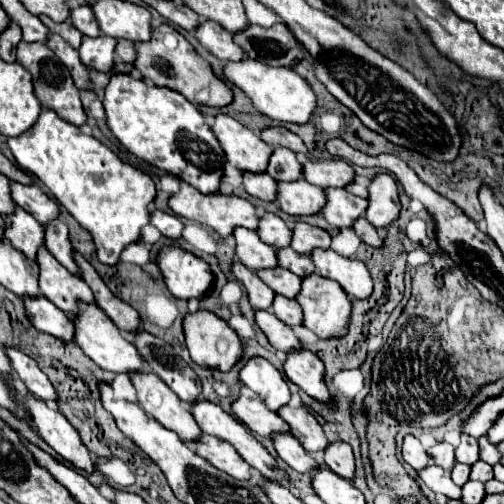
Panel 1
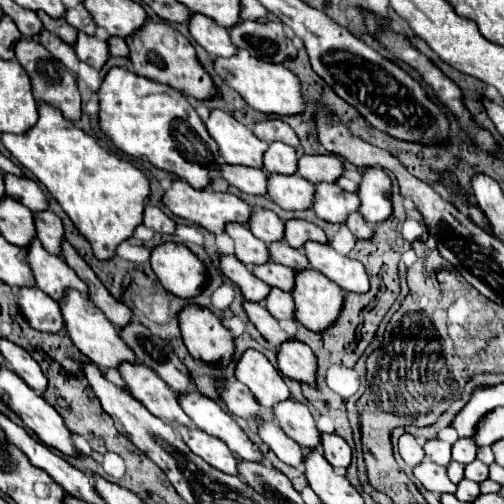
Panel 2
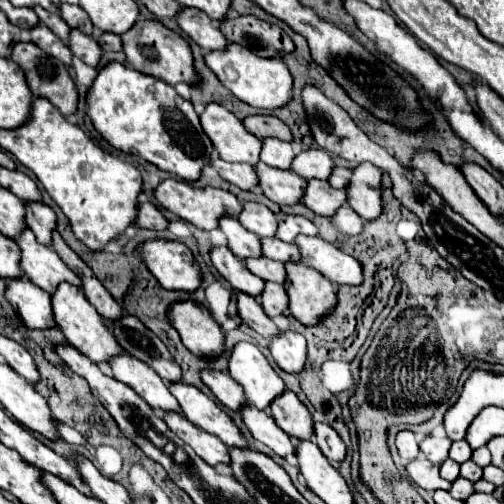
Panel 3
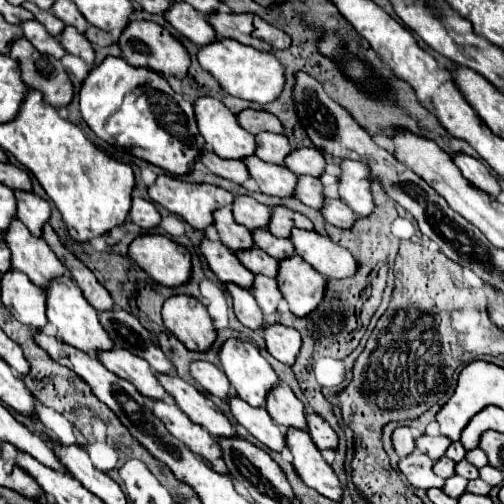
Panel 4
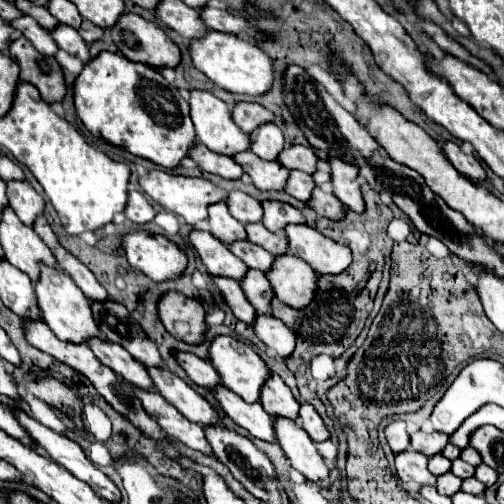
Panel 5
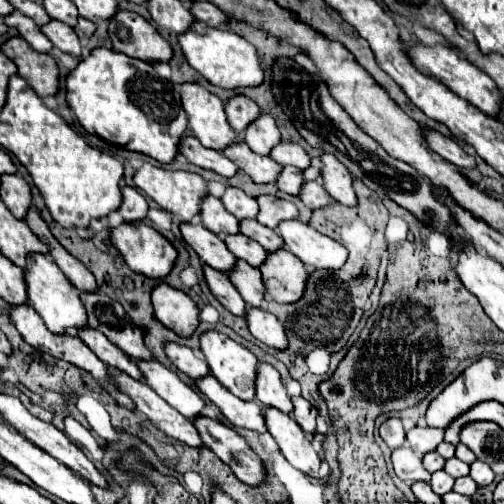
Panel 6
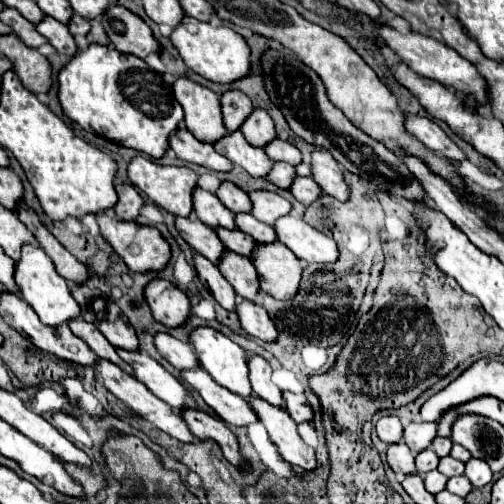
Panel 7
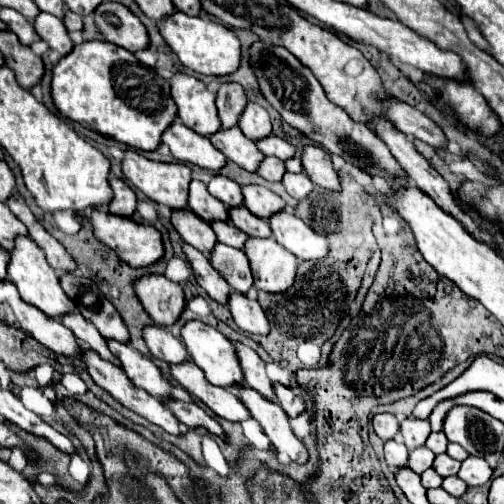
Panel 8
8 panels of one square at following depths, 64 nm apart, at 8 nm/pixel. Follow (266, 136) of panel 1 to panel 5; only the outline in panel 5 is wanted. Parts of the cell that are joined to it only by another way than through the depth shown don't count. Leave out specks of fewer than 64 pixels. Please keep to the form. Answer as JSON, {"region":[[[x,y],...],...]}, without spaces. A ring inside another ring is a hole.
{"region":[[[240,102],[232,108],[232,120],[240,126],[242,132],[254,132],[260,124],[274,122],[274,114],[266,110],[260,104],[250,104],[250,102]]]}

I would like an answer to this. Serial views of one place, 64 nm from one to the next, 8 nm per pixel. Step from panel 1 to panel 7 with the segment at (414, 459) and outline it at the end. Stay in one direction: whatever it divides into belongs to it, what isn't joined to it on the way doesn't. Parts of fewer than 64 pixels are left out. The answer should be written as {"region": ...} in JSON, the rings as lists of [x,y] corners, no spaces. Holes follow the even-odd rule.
{"region":[[[384,416],[376,424],[376,432],[382,442],[386,444],[396,444],[402,438],[402,424],[396,416]]]}

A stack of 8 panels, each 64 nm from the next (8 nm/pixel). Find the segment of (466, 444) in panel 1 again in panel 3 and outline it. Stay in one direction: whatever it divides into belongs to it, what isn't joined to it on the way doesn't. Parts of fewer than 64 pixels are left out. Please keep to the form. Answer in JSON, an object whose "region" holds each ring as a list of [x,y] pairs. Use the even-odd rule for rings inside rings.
{"region":[[[460,440],[460,442],[452,442],[452,448],[450,448],[450,458],[458,464],[466,462],[472,458],[472,448],[466,440]]]}

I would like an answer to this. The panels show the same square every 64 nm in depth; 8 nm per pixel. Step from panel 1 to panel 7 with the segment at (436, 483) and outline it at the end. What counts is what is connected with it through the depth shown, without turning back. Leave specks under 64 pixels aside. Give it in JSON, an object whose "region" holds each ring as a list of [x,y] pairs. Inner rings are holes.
{"region":[[[406,444],[388,446],[388,464],[396,472],[398,478],[404,478],[408,474],[418,474],[414,458],[416,458],[416,454]]]}

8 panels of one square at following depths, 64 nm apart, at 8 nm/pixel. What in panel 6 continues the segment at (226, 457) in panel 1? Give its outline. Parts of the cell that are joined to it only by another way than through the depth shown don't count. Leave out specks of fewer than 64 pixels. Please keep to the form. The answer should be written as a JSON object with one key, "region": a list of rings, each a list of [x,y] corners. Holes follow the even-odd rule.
{"region":[[[118,374],[118,376],[114,376],[114,380],[124,394],[132,396],[136,408],[142,414],[146,414],[148,420],[152,424],[156,424],[162,432],[166,432],[168,436],[172,436],[172,438],[176,438],[182,444],[188,444],[192,448],[202,446],[202,440],[200,440],[196,426],[188,418],[180,416],[180,412],[176,412],[170,404],[166,404],[148,384],[132,380],[126,374]]]}

